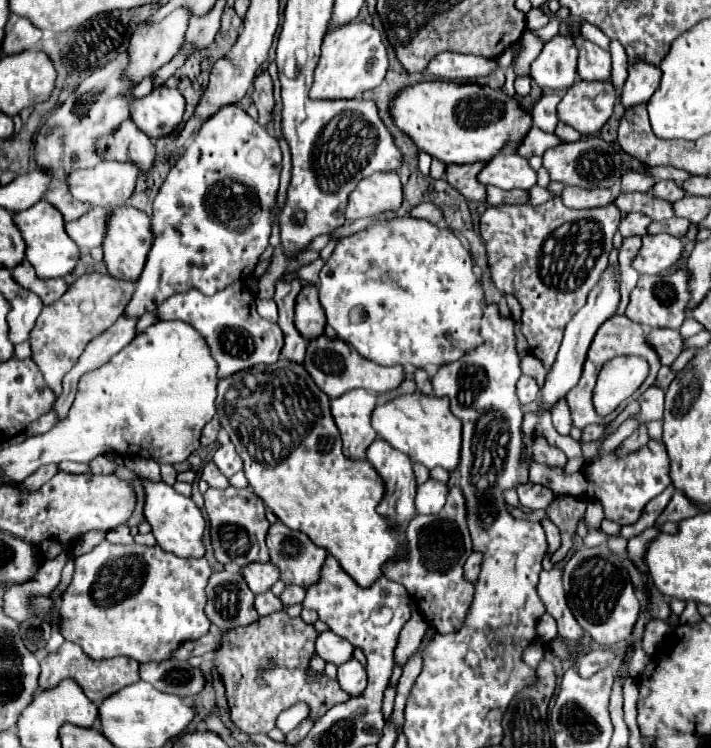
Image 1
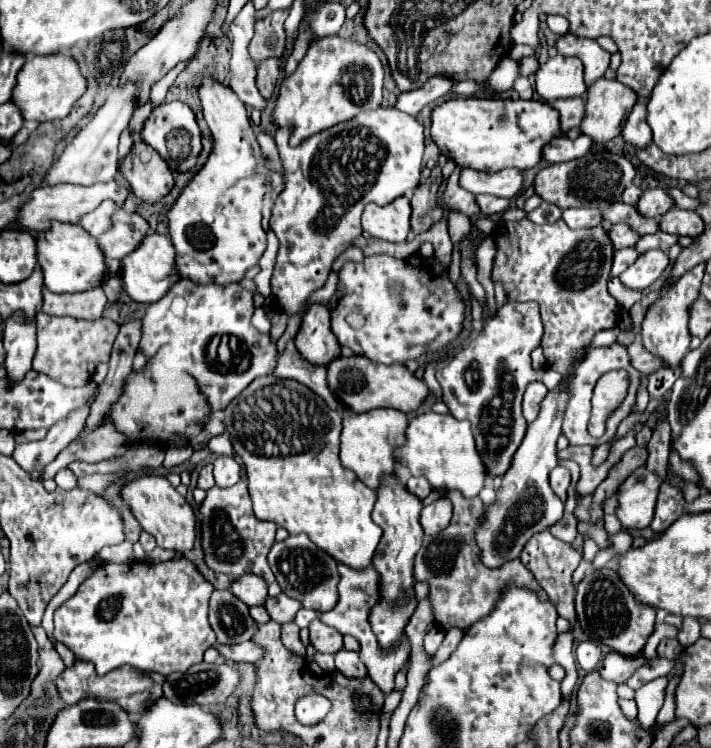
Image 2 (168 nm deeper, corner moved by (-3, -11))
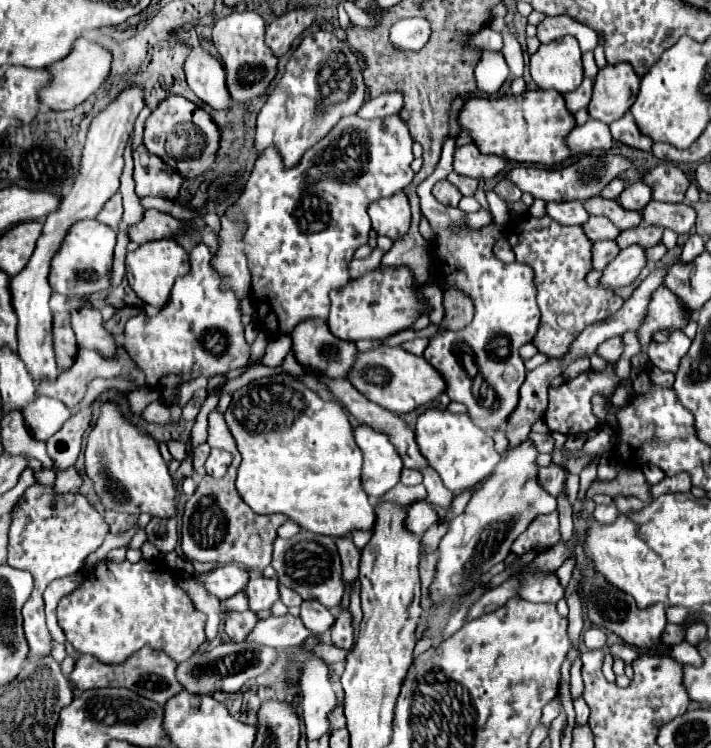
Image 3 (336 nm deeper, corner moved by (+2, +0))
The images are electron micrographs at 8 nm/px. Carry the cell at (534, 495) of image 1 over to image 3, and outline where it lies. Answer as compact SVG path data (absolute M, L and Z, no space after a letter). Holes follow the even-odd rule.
M528 438L518 446L508 448L504 460L498 462L496 470L486 478L482 488L470 498L466 510L450 522L446 536L438 546L438 566L436 580L430 586L430 596L434 602L446 598L446 604L430 620L424 636L430 636L438 644L438 636L448 622L448 612L454 602L460 600L460 592L470 590L470 586L488 572L494 564L502 562L510 554L512 542L528 528L528 524L540 516L556 510L556 498L550 496L538 478L536 466L538 450Z

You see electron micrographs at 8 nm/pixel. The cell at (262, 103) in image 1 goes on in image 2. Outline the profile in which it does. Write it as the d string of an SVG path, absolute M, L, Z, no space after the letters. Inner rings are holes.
M269 57L269 59L263 59L259 63L259 69L257 69L257 87L261 91L261 95L265 99L269 99L275 91L275 85L281 77L281 59L279 57Z

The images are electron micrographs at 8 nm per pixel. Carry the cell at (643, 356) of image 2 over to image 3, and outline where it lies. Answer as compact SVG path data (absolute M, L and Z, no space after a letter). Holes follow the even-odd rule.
M614 336L614 338L606 340L604 344L600 344L600 348L598 348L598 354L600 354L606 362L616 362L622 352L624 352L622 336Z

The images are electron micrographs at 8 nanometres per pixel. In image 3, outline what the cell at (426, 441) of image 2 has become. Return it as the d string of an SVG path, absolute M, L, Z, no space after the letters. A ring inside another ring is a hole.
M428 408L418 416L414 436L420 454L428 460L428 466L440 474L444 486L452 492L464 490L488 478L494 466L500 462L500 456L494 450L494 440L484 430L476 428L468 414L452 414L450 410Z

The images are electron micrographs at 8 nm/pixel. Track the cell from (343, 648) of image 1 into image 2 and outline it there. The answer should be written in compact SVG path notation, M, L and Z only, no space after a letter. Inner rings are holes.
M313 619L309 625L309 643L321 653L337 653L343 649L343 635L333 631L333 627L321 623L321 619Z

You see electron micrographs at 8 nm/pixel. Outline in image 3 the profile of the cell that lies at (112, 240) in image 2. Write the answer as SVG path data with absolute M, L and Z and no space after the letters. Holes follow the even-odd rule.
M144 210L144 218L128 228L128 238L130 242L146 244L158 238L172 238L182 228L184 228L182 222L172 218L170 214L158 210Z

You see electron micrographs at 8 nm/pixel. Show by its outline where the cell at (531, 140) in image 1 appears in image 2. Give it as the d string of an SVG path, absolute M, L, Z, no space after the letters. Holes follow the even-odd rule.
M579 135L575 141L569 137L557 137L543 149L543 159L547 163L563 163L563 161L573 161L583 155L587 155L593 147L593 141L587 135Z

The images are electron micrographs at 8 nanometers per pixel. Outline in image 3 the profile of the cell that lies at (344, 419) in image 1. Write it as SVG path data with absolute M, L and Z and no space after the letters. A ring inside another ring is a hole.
M368 424L354 426L354 442L360 446L364 456L362 486L372 498L384 496L400 480L402 460L394 444L384 432L374 430Z

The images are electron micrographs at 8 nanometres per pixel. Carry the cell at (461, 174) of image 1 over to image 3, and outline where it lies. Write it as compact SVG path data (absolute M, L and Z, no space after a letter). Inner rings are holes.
M446 178L440 180L440 182L434 186L432 192L434 192L434 196L436 196L442 204L446 204L446 206L458 206L458 202L460 202L460 198L462 198L460 190L458 190L454 184L450 184Z

